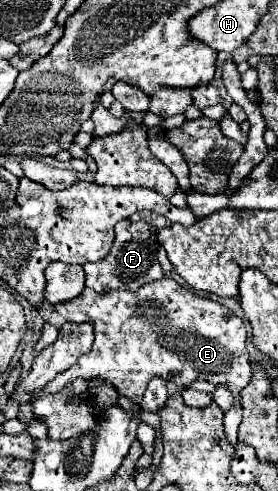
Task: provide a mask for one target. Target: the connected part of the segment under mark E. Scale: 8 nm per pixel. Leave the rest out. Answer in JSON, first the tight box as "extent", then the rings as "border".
{"extent":[31,277,251,447],"border":[[[163,277],[159,281],[151,281],[143,287],[139,287],[137,291],[95,293],[93,289],[85,287],[83,293],[77,295],[75,299],[55,305],[55,311],[71,323],[93,323],[95,347],[91,347],[91,351],[85,357],[81,357],[73,367],[59,373],[51,383],[47,383],[45,387],[39,387],[35,393],[31,393],[31,401],[45,397],[45,395],[59,393],[67,387],[67,383],[71,383],[75,379],[101,377],[101,379],[113,383],[119,389],[119,393],[129,397],[133,403],[141,403],[143,393],[147,389],[147,383],[155,375],[175,381],[177,387],[181,387],[181,389],[189,387],[189,383],[193,383],[195,379],[207,379],[213,385],[219,385],[219,383],[229,385],[229,389],[235,395],[235,405],[225,413],[223,423],[225,423],[227,441],[233,447],[237,445],[237,427],[239,427],[239,419],[241,419],[241,415],[239,415],[239,391],[243,387],[247,387],[247,383],[251,381],[251,365],[249,365],[249,353],[245,349],[245,339],[247,339],[245,325],[225,305],[221,305],[209,297],[197,295],[195,291],[179,285],[173,277]]]}

